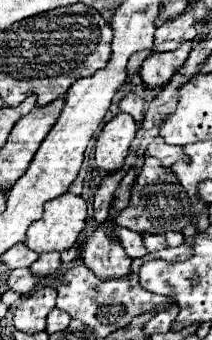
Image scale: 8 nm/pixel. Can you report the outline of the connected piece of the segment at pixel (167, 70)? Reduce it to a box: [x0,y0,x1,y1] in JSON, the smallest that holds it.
[140,42,192,90]

